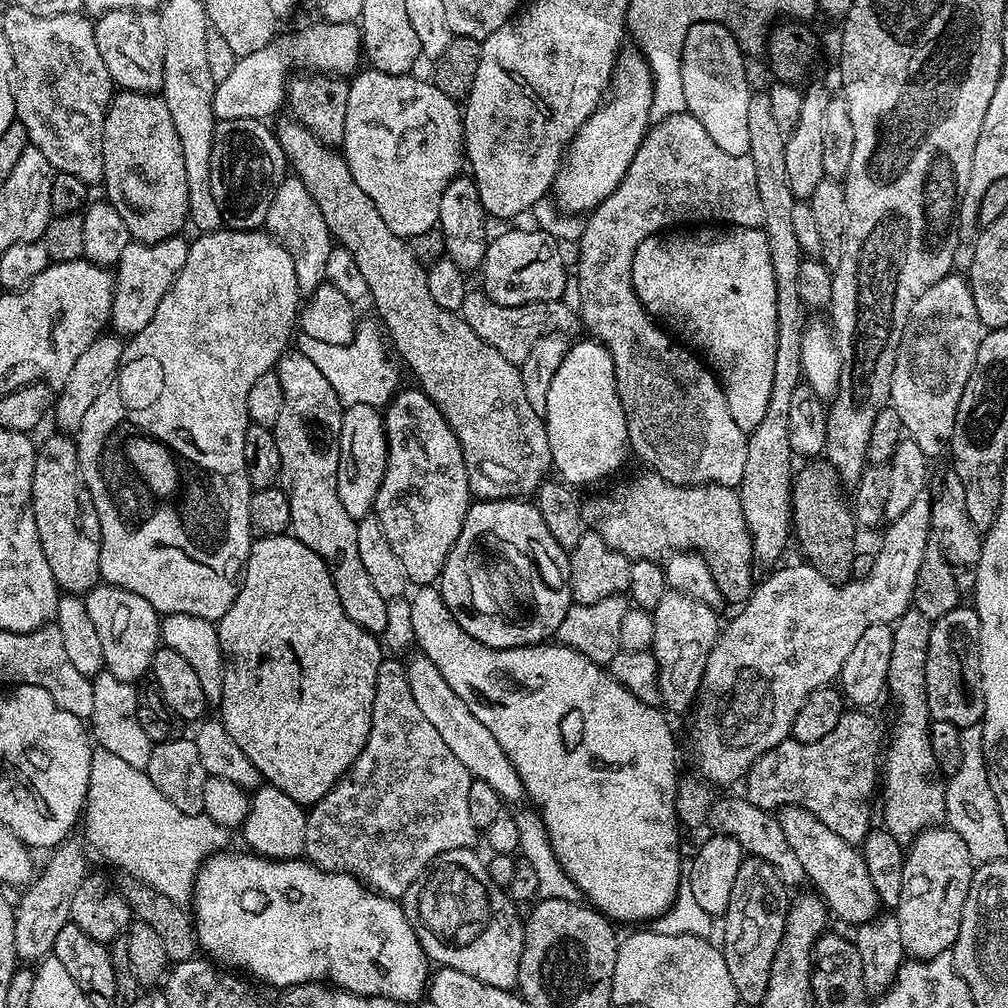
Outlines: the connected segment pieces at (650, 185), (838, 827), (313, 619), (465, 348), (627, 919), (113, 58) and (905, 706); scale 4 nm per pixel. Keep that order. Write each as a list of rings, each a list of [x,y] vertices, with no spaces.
[[[678,110],[651,125],[620,185],[587,213],[578,241],[580,253],[574,263],[581,299],[578,316],[583,327],[584,324],[588,327],[587,335],[604,344],[606,350],[610,350],[610,358],[614,358],[616,389],[626,414],[631,451],[635,455],[637,452],[651,471],[671,484],[739,485],[746,466],[748,433],[734,422],[730,406],[726,406],[724,389],[711,367],[683,343],[673,339],[644,309],[644,303],[634,290],[632,263],[638,246],[642,246],[646,238],[677,226],[708,226],[713,222],[737,228],[761,227],[762,202],[758,198],[758,181],[754,179],[754,162],[747,155],[726,154],[726,150],[718,147],[714,138],[706,134],[698,118],[686,110]]]
[[[846,710],[842,718],[838,718],[838,726],[834,726],[834,730],[830,730],[830,734],[826,734],[826,738],[818,742],[803,744],[789,738],[774,746],[774,750],[762,754],[762,758],[754,762],[743,785],[745,786],[742,789],[743,795],[759,808],[769,810],[779,810],[785,806],[804,808],[810,814],[814,814],[818,822],[823,822],[830,830],[834,830],[838,838],[857,846],[862,845],[870,831],[868,815],[872,812],[872,790],[878,786],[878,753],[882,748],[882,736],[880,740],[876,720],[868,712],[871,711]]]
[[[291,534],[253,539],[240,588],[236,591],[230,610],[226,610],[226,614],[218,621],[218,638],[224,655],[224,685],[218,705],[218,719],[226,726],[226,730],[230,730],[230,738],[234,738],[238,746],[242,746],[246,758],[250,758],[250,762],[258,766],[261,777],[271,787],[290,794],[290,798],[294,798],[294,802],[299,804],[316,804],[344,777],[345,772],[359,761],[360,752],[366,746],[366,738],[372,725],[374,686],[382,659],[381,641],[373,633],[362,630],[358,622],[350,622],[346,610],[342,610],[342,602],[338,602],[338,590],[334,590],[334,582],[330,578],[330,570],[326,570],[326,562],[322,562],[322,558],[318,558],[318,554],[310,550],[310,546],[306,546]]]
[[[287,119],[274,124],[284,157],[290,161],[291,171],[300,179],[302,186],[310,190],[310,198],[318,202],[318,210],[322,210],[322,218],[326,218],[326,226],[333,241],[351,252],[354,262],[358,264],[359,273],[365,278],[368,287],[367,295],[370,298],[372,296],[372,304],[376,307],[375,315],[386,329],[387,339],[395,355],[408,363],[409,370],[416,375],[415,383],[420,391],[428,395],[438,410],[442,410],[450,430],[454,430],[462,446],[462,458],[466,462],[469,493],[480,502],[504,502],[509,498],[531,497],[549,479],[553,471],[552,455],[543,415],[536,412],[526,399],[519,367],[502,358],[494,346],[482,342],[482,338],[478,338],[478,334],[466,326],[461,316],[450,310],[442,310],[442,306],[434,302],[430,295],[427,267],[414,258],[407,239],[394,234],[394,230],[382,222],[378,206],[374,206],[374,202],[366,198],[362,186],[354,182],[354,174],[350,174],[350,166],[343,155],[337,149],[327,148],[318,142],[318,138],[314,138],[314,134],[310,134],[310,130],[306,130],[306,126],[296,119]]]
[[[420,586],[415,591],[410,596],[412,601],[410,622],[414,622],[415,647],[423,652],[426,658],[430,658],[430,662],[434,662],[434,666],[438,666],[442,678],[446,678],[446,682],[453,688],[454,694],[458,694],[458,698],[462,698],[462,702],[466,702],[466,706],[470,706],[470,714],[474,714],[474,718],[478,718],[478,722],[482,722],[482,726],[486,726],[486,730],[490,730],[490,734],[494,734],[498,746],[502,746],[502,750],[506,750],[510,762],[514,764],[514,770],[518,772],[518,778],[522,778],[522,786],[527,799],[529,801],[532,799],[536,803],[535,811],[541,822],[544,823],[544,829],[550,838],[550,846],[556,857],[560,859],[562,870],[566,870],[566,874],[570,874],[574,886],[578,886],[581,897],[596,911],[613,922],[621,920],[624,924],[632,924],[628,926],[636,926],[639,925],[636,924],[639,920],[655,921],[656,917],[672,905],[682,883],[682,868],[680,872],[680,832],[682,833],[682,828],[676,819],[676,786],[678,783],[676,740],[672,737],[671,726],[668,725],[667,718],[669,719],[669,717],[657,705],[647,704],[634,698],[634,694],[630,694],[630,690],[626,690],[626,686],[619,684],[608,673],[607,667],[590,662],[590,658],[586,658],[586,654],[578,654],[578,650],[574,650],[570,646],[559,642],[541,642],[521,648],[491,648],[470,638],[470,634],[466,630],[462,630],[462,626],[454,618],[454,614],[450,614],[439,587]]]
[[[127,8],[110,10],[95,17],[92,29],[94,42],[98,42],[98,54],[110,70],[110,78],[117,89],[126,92],[160,92],[162,86],[162,58],[164,39],[159,15],[155,11],[143,12]]]
[[[915,606],[903,612],[891,625],[894,647],[890,650],[890,670],[888,671],[887,691],[896,699],[896,721],[892,724],[892,737],[887,737],[886,751],[882,756],[882,790],[884,786],[884,824],[883,831],[890,833],[903,846],[915,840],[919,832],[935,828],[945,823],[946,776],[941,772],[931,749],[929,734],[930,717],[926,702],[926,650],[930,646],[932,621],[926,618]]]

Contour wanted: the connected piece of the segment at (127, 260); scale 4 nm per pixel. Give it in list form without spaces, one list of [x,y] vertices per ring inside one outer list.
[[[183,235],[171,236],[157,244],[129,242],[126,250],[122,250],[122,258],[114,266],[114,302],[110,328],[113,333],[124,338],[136,336],[154,318],[154,310],[158,310],[158,302],[166,298],[166,290],[178,278],[182,266],[186,266],[186,254],[189,241]]]

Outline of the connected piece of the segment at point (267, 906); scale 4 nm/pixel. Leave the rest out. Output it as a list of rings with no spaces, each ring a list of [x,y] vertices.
[[[228,850],[216,852],[209,856],[198,870],[190,901],[190,912],[194,917],[196,942],[201,953],[207,954],[217,965],[239,970],[274,988],[292,988],[295,984],[327,982],[329,985],[345,988],[347,992],[353,992],[359,996],[381,996],[397,1000],[406,1006],[420,1000],[425,995],[430,977],[430,961],[424,952],[424,947],[418,942],[404,913],[403,903],[399,899],[380,895],[379,892],[369,888],[367,884],[357,880],[348,872],[326,872],[307,858],[267,860],[265,856],[257,856],[248,850],[243,851],[236,852],[233,856]]]

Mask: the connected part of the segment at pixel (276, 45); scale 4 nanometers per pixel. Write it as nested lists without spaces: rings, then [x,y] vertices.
[[[319,21],[298,32],[279,35],[262,50],[254,50],[237,59],[229,77],[217,81],[212,99],[212,109],[219,120],[232,121],[236,117],[251,120],[266,120],[287,97],[292,65],[302,72],[348,76],[357,71],[362,60],[360,30],[352,23],[330,23]]]

